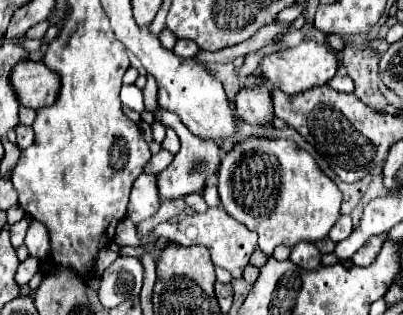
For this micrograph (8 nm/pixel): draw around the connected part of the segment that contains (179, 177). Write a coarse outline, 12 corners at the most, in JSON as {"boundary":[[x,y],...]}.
{"boundary":[[171,111],[153,117],[181,141],[171,165],[159,173],[165,199],[203,193],[219,171],[217,143],[195,139]]}

